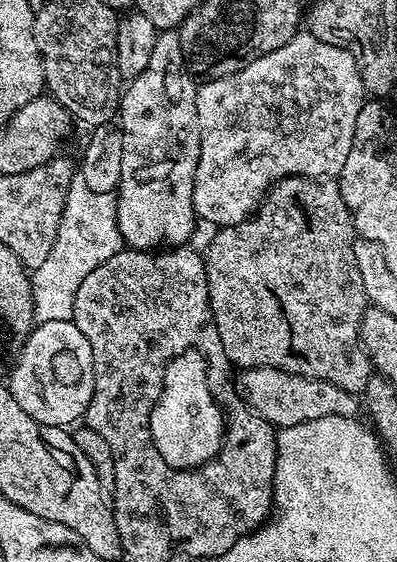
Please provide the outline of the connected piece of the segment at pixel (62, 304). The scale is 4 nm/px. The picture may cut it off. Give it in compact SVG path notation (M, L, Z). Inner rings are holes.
M78 173L73 174L54 245L45 262L42 263L41 267L33 270L31 274L32 298L34 299L34 315L32 318L35 324L71 320L74 299L77 297L78 287L82 285L82 280L86 279L90 272L94 271L94 268L100 266L106 259L112 258L123 248L121 233L117 229L116 198L117 196L113 193L92 191Z

